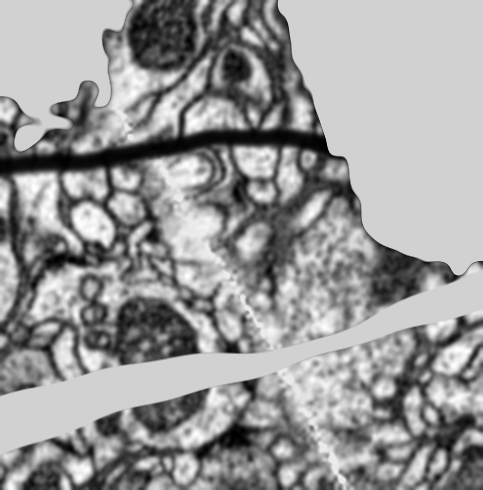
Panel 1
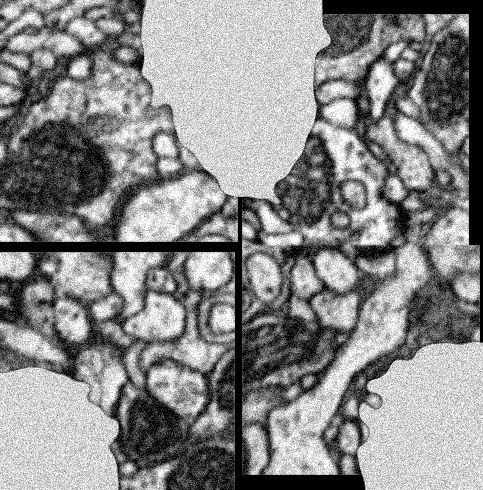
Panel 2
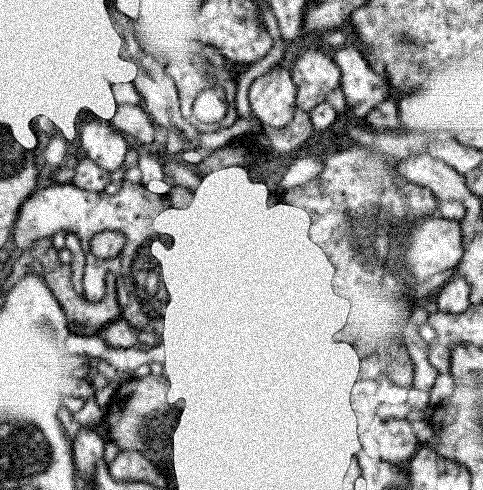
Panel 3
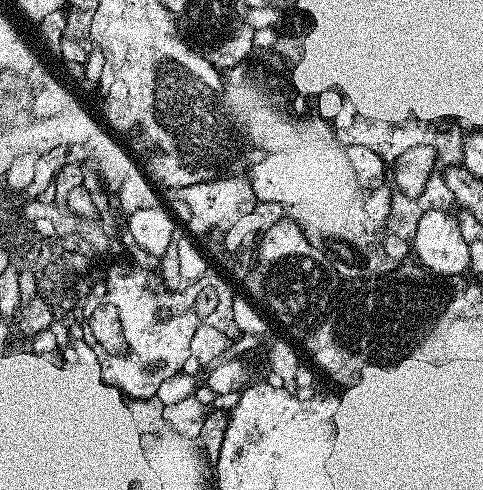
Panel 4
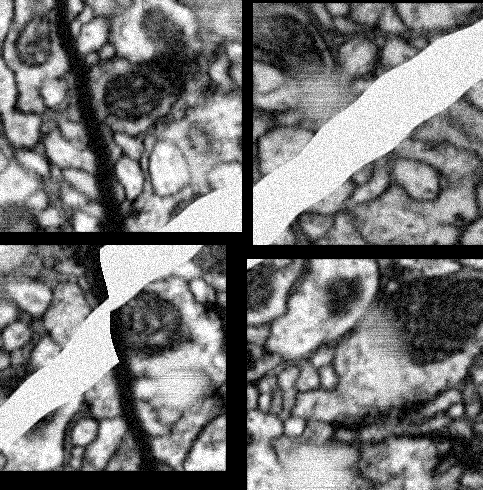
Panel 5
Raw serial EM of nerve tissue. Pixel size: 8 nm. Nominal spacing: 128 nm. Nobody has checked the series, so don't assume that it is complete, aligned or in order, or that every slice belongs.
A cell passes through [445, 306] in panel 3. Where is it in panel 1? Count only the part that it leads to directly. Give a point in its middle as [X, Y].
[452, 358]

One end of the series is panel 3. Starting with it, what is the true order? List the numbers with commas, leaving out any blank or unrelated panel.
3, 1, 2, 5, 4

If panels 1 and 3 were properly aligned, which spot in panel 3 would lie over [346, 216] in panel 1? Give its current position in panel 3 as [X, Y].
[363, 170]

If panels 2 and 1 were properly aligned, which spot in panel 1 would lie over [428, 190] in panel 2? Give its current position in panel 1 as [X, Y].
[18, 356]

